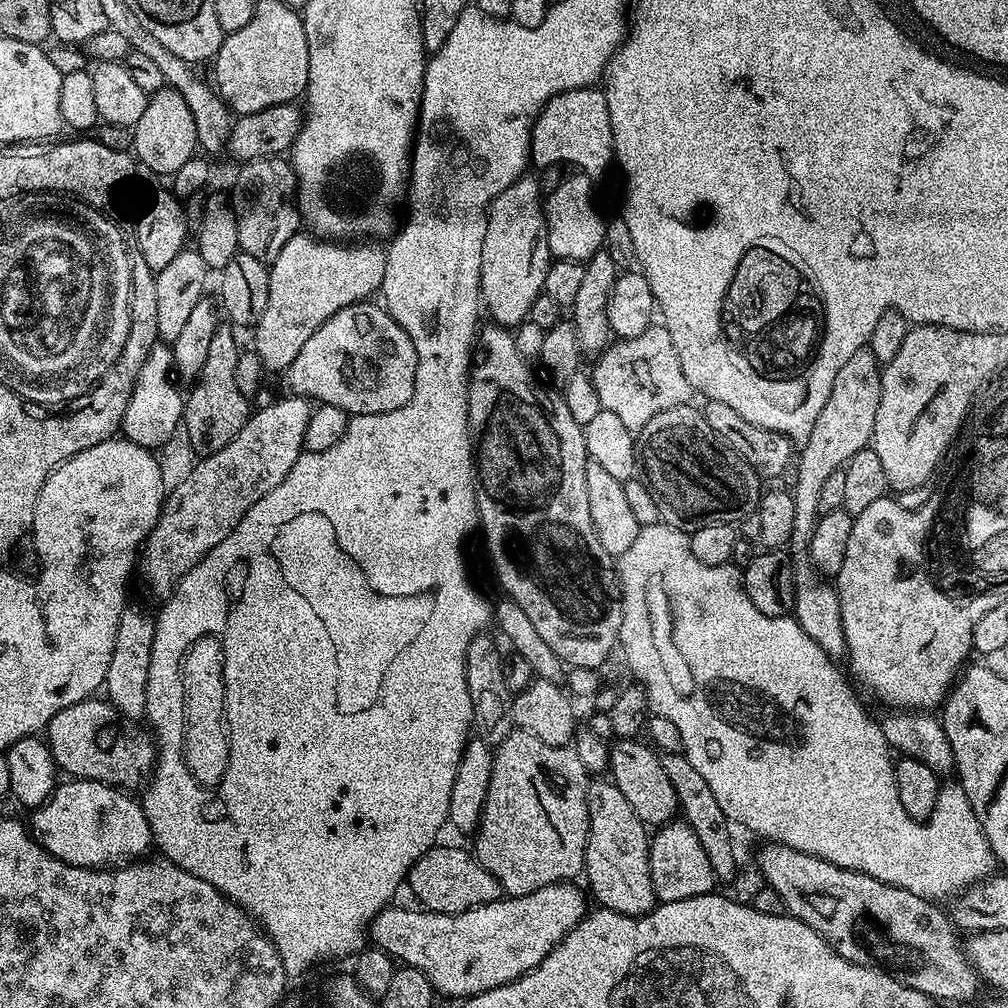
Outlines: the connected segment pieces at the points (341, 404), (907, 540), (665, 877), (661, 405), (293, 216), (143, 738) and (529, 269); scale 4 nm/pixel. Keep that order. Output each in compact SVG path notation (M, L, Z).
M361 302L346 306L335 312L330 318L326 318L326 322L322 322L322 326L318 326L318 330L314 330L314 335L307 340L306 346L302 346L298 358L294 358L294 362L290 362L290 366L285 368L282 373L282 379L288 383L287 391L289 393L307 396L309 400L320 404L338 406L342 410L346 410L349 417L361 416L362 414L386 414L390 410L398 410L402 406L406 406L406 402L410 402L410 398L414 395L416 371L418 370L418 354L414 350L414 342L406 334L406 330L402 330L402 326L398 326L398 322L394 322L394 318L389 314L387 308L379 303L376 303L377 305L372 303L376 302Z
M885 498L878 502L873 502L870 506L866 506L866 510L862 510L862 514L854 517L852 529L850 530L850 538L846 542L846 559L842 562L842 570L838 570L838 574L834 577L834 587L838 598L840 599L840 609L842 610L842 630L846 634L846 661L852 667L851 675L860 679L859 687L861 689L869 688L878 699L892 710L936 710L943 705L951 687L956 683L962 669L965 667L968 655L973 655L972 635L974 634L974 626L978 622L978 618L982 618L982 614L986 614L986 610L994 610L994 602L997 594L992 596L992 592L988 592L988 596L983 596L980 600L972 600L969 604L948 604L948 600L944 600L944 596L940 596L940 592L932 592L932 584L928 584L928 580L924 580L924 564L918 564L920 561L920 523L924 520L924 512L920 510L909 511L907 507L901 506L895 499Z
M676 818L657 832L660 833L651 837L648 846L650 878L657 901L669 904L686 898L709 895L715 889L712 887L717 887L718 881L711 869L710 858L706 856L691 825Z
M653 323L645 332L629 340L620 338L609 343L595 364L596 369L591 369L590 375L594 390L598 390L600 407L626 422L626 430L634 434L639 434L654 414L662 414L662 410L676 408L693 399L693 386L682 372L678 350L674 350L670 330L663 323Z
M283 155L278 156L259 156L253 160L239 165L240 173L236 176L236 185L233 186L230 199L232 209L238 222L238 242L240 251L246 254L254 254L254 258L270 262L278 258L278 250L290 242L290 238L301 231L302 221L300 210L296 206L296 175L291 163Z
M89 698L74 706L66 706L66 710L58 710L58 714L50 718L46 729L46 743L52 751L52 760L56 763L57 769L61 773L68 772L64 774L69 777L78 780L97 780L124 790L133 790L132 788L136 787L139 789L154 771L158 749L151 731L127 732L123 726L125 727L121 717L107 699Z
M531 174L514 181L488 207L486 238L482 242L482 274L480 295L483 307L495 323L515 329L528 319L534 298L542 295L546 270L550 263L548 235L544 221L544 205L540 184Z

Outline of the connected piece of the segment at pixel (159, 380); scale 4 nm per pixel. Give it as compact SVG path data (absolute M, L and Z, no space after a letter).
M160 342L153 344L152 353L146 358L136 379L134 390L130 394L130 402L122 425L123 435L138 446L160 450L172 435L177 433L184 419L186 396L183 391L180 393L179 386L181 387L174 379L171 347Z

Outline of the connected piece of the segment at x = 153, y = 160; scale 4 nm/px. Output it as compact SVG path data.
M167 86L149 97L142 118L133 125L132 134L135 150L133 153L137 161L141 161L150 171L164 175L164 178L176 173L183 163L195 155L199 147L194 118L191 117L186 100L175 89Z

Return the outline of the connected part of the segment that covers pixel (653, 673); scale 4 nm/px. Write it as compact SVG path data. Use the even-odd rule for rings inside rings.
M666 523L646 524L643 525L638 534L638 538L634 538L634 543L630 545L630 550L626 550L626 554L618 557L618 579L620 582L620 598L624 601L624 613L622 614L622 626L620 627L620 638L618 641L619 651L624 651L624 660L628 663L628 668L637 676L639 687L644 689L644 693L648 695L649 709L655 715L662 718L670 718L670 722L674 722L674 726L678 726L678 730L682 734L682 742L684 743L683 756L689 760L690 765L698 770L702 777L706 778L706 782L710 784L711 793L714 794L715 801L718 802L722 808L722 812L733 825L741 824L744 828L749 828L752 832L757 832L760 836L765 836L765 841L773 844L785 844L794 850L802 850L811 856L822 858L826 862L830 862L834 866L842 866L846 870L854 870L866 874L870 878L878 878L884 884L893 884L902 890L910 890L910 894L918 894L923 900L930 900L933 902L944 902L944 899L955 898L960 895L966 888L971 888L973 884L993 875L994 857L992 855L992 848L988 844L988 840L984 837L982 826L976 820L974 810L970 806L970 802L966 798L966 794L960 788L959 783L952 782L952 784L945 783L939 794L936 796L936 805L934 810L928 816L928 819L921 822L910 818L910 814L906 814L905 807L902 806L902 798L898 798L898 786L896 785L896 766L894 763L893 749L888 747L884 731L880 729L879 723L874 719L868 717L866 709L860 705L860 700L856 697L857 689L851 688L848 685L849 677L836 669L837 661L826 654L826 650L822 650L822 646L818 646L818 642L814 642L814 638L810 638L810 634L806 634L806 630L802 630L802 626L791 615L786 616L771 616L770 614L762 614L762 610L758 610L758 606L754 606L754 602L750 602L750 598L744 589L744 578L741 569L737 568L735 564L729 562L722 566L706 566L706 562L698 562L698 558L694 558L694 554L690 550L690 536L689 533L683 532L681 528L675 528Z

